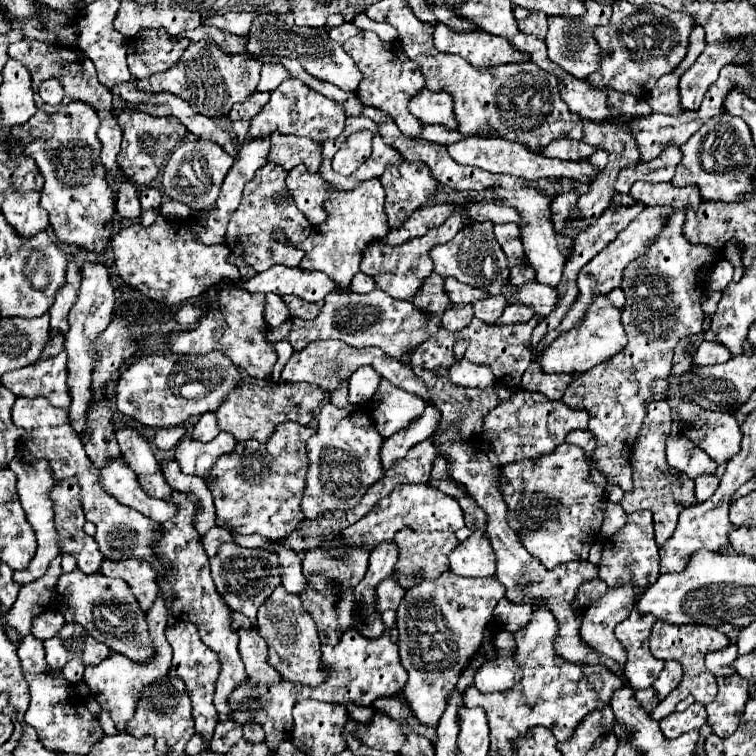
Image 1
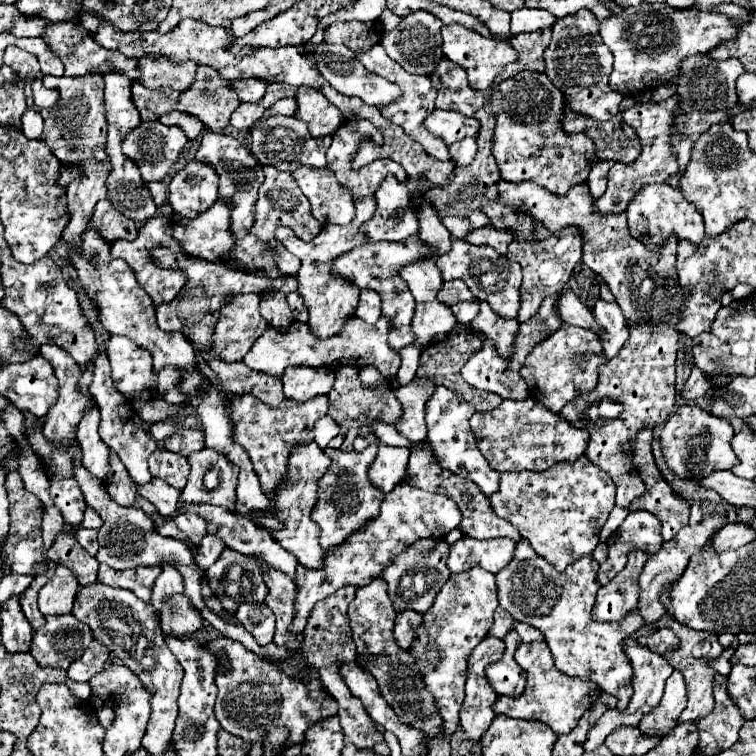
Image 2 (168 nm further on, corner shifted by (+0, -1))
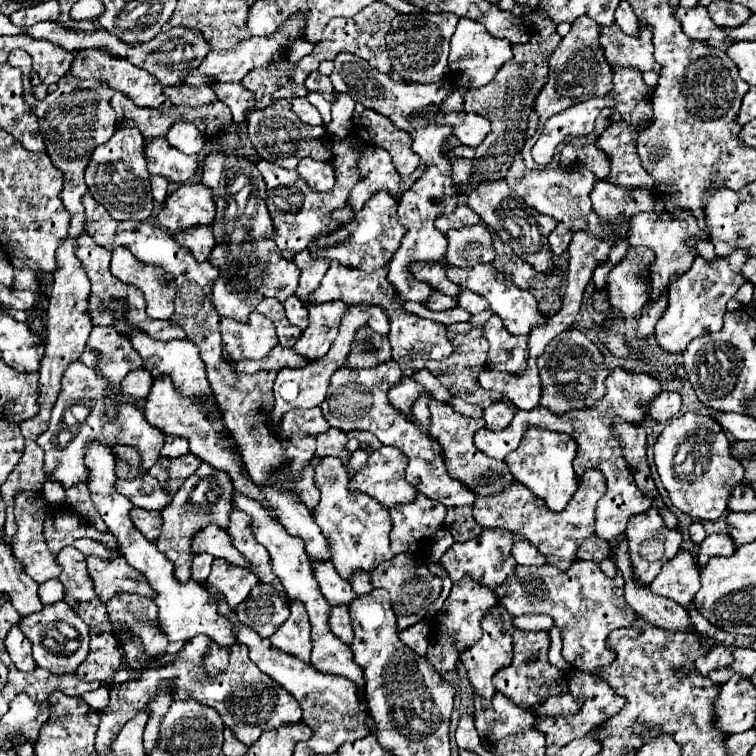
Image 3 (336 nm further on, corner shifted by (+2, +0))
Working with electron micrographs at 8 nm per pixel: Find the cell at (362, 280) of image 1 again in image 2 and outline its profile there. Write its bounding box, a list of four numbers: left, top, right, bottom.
[355,291,381,323]

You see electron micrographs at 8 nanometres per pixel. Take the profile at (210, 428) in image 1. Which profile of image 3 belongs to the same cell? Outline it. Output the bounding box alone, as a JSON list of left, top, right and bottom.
[161,436,189,458]

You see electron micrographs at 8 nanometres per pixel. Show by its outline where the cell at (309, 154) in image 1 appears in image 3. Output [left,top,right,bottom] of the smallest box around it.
[247,100,333,170]

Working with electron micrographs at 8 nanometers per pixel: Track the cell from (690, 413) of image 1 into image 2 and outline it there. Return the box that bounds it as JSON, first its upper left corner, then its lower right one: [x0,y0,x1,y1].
[661,405,737,481]

